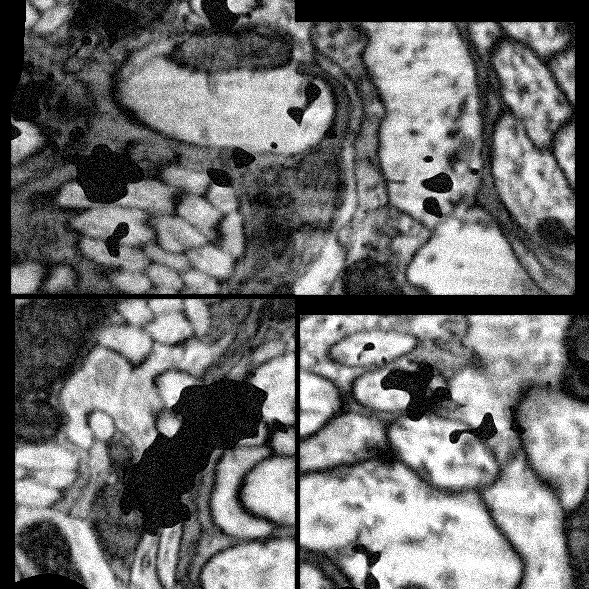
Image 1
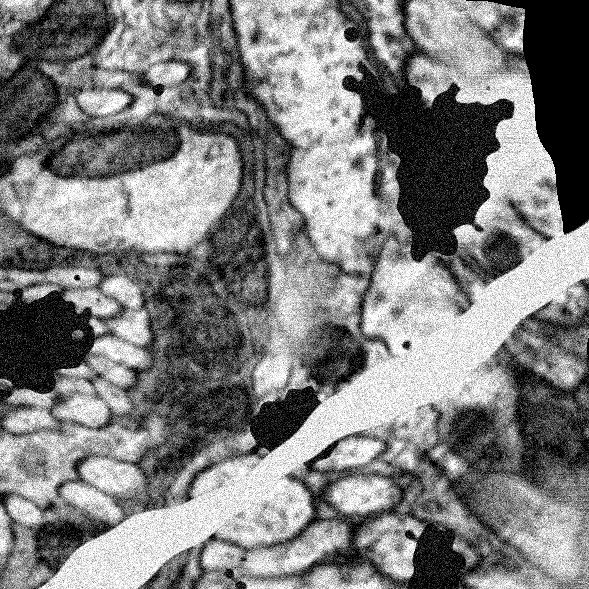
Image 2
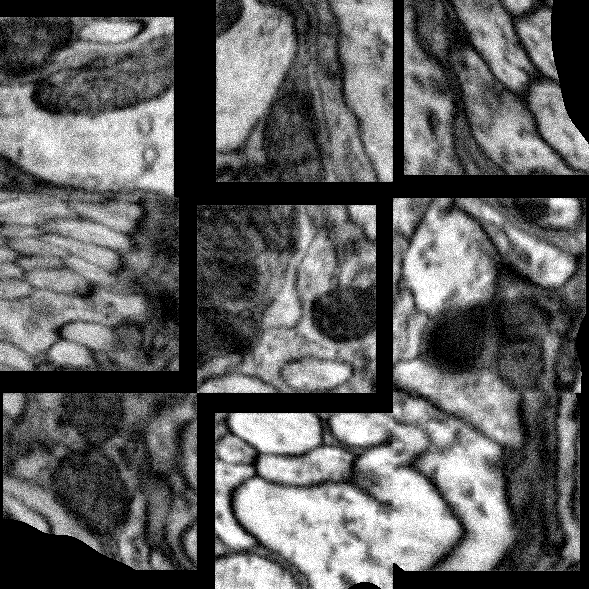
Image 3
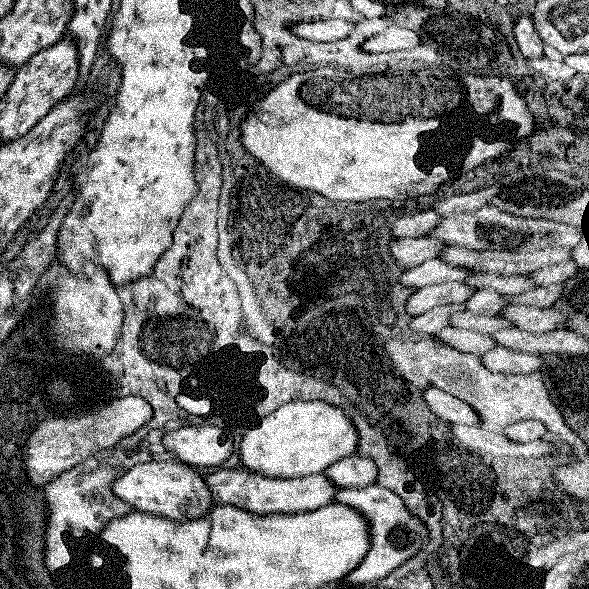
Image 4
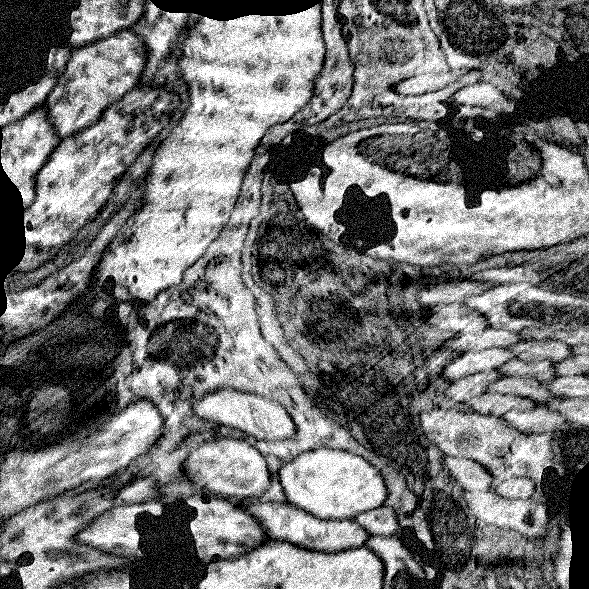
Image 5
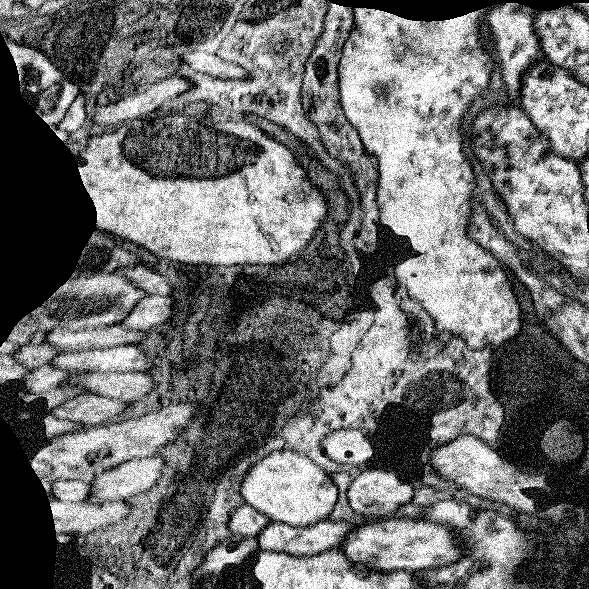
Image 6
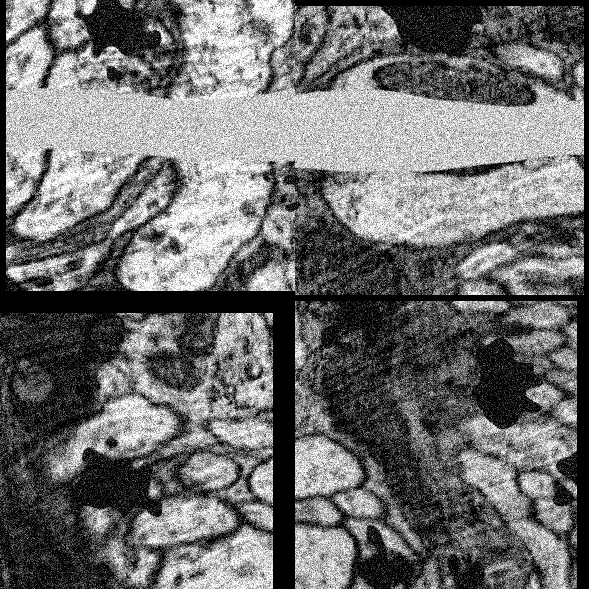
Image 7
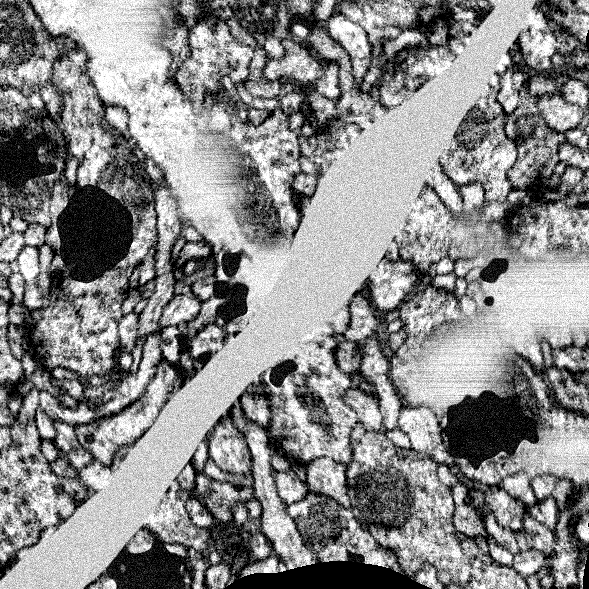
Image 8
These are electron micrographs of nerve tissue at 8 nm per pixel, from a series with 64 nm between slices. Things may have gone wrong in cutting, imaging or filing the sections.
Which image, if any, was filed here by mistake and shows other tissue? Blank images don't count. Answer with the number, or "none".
8

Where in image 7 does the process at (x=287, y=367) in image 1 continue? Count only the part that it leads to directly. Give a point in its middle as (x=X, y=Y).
(x=311, y=466)

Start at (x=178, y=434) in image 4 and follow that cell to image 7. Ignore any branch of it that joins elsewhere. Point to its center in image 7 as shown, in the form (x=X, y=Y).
(x=208, y=472)

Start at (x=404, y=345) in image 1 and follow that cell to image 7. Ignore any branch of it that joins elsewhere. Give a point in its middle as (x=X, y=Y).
(x=253, y=435)

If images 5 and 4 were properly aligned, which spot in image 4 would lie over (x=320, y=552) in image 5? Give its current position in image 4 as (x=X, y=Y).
(x=289, y=510)

